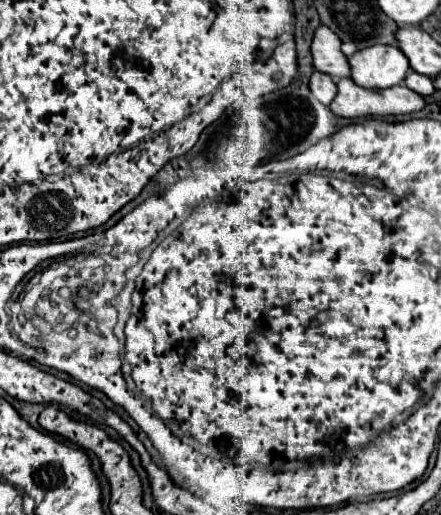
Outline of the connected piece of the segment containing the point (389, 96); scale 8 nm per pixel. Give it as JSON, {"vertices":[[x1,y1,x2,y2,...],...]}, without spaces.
{"vertices":[[339,80,339,92,329,104,331,112,341,118,361,116,403,116,417,112,425,106,423,96,405,88,405,84,383,90,365,90,355,86,353,80]]}

